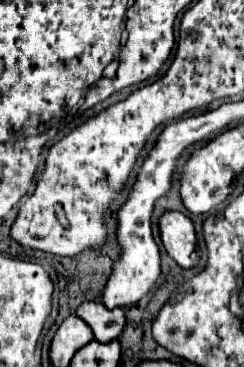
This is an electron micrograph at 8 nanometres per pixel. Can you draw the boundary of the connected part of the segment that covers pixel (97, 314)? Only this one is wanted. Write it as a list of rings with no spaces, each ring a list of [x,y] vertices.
[[[83,302],[75,314],[93,330],[97,342],[115,340],[125,328],[125,314],[121,308],[105,308],[99,302]]]

